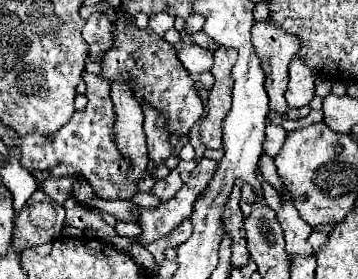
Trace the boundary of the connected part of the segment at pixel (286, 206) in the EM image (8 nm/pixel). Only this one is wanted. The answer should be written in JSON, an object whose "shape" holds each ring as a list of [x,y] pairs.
{"shape":[[[282,182],[282,190],[278,192],[278,196],[280,196],[280,210],[276,212],[276,218],[284,230],[284,236],[286,236],[288,258],[312,254],[312,248],[308,244],[308,236],[312,232],[312,226],[306,224],[302,220],[302,216],[298,214],[298,210],[294,208],[294,200],[290,198],[284,182]]]}

